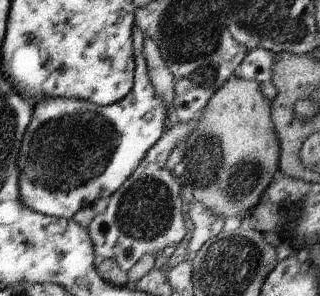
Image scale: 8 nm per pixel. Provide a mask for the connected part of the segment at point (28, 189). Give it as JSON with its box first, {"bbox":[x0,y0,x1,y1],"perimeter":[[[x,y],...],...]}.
{"bbox":[17,30,170,220],"perimeter":[[[140,30],[133,32],[133,49],[136,53],[136,70],[134,72],[133,90],[129,92],[126,98],[106,106],[98,106],[86,99],[64,97],[46,97],[37,102],[38,116],[33,116],[34,124],[29,124],[30,132],[25,132],[24,142],[22,142],[21,147],[19,148],[20,155],[17,156],[17,161],[20,165],[19,191],[21,192],[21,201],[28,206],[28,208],[48,216],[71,220],[76,212],[83,206],[91,206],[94,200],[102,199],[103,197],[108,198],[110,195],[113,195],[114,192],[124,184],[124,180],[136,170],[136,167],[142,162],[142,159],[145,158],[146,154],[148,154],[148,152],[157,144],[158,139],[164,134],[166,128],[168,128],[168,122],[170,122],[170,110],[168,106],[166,106],[164,98],[158,96],[154,84],[149,79],[147,58],[144,53],[145,37],[146,34]]]}

